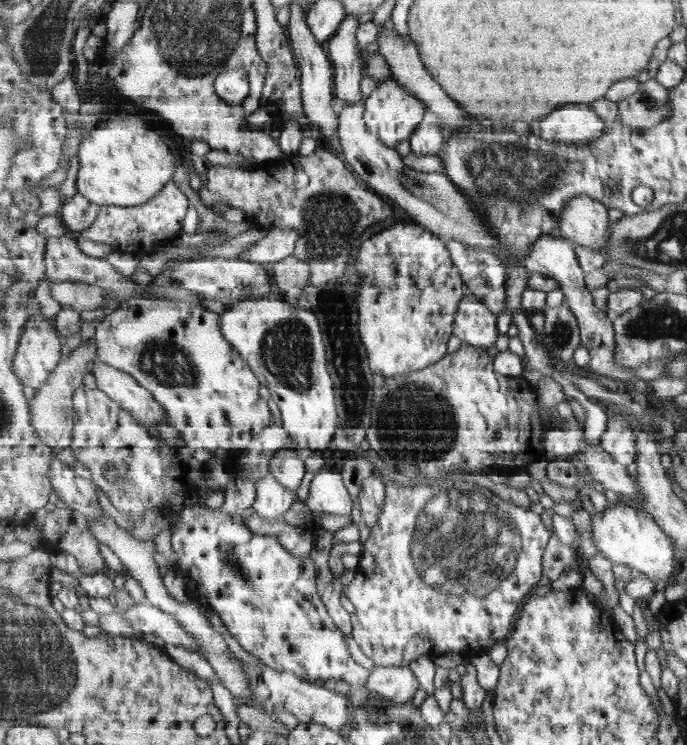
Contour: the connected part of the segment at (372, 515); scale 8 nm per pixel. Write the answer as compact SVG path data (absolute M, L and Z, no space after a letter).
M375 474L363 480L359 492L361 518L373 530L385 506L387 483Z

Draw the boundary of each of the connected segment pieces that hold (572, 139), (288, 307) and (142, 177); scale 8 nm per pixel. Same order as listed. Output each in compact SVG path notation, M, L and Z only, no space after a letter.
M588 103L565 104L541 120L539 126L541 132L537 134L563 144L592 144L592 140L606 134L605 122Z
M261 299L242 301L241 303L233 304L232 306L226 306L225 312L220 315L219 324L221 324L221 332L223 332L223 336L225 336L232 346L242 354L242 357L251 365L251 368L254 369L254 373L258 376L262 386L265 386L269 390L271 399L278 405L282 412L281 419L284 427L298 442L298 448L302 451L302 454L319 454L321 451L325 450L325 448L331 448L332 440L335 438L336 432L338 431L338 412L336 409L337 397L335 397L334 381L328 371L326 344L317 316L305 305L295 306L288 301L281 299Z
M113 113L102 120L101 126L84 136L78 151L77 192L101 206L132 207L147 203L157 196L173 180L177 160L171 148L165 144L154 126L145 126L135 115Z

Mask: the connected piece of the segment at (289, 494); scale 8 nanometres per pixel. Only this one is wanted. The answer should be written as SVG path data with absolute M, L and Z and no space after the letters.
M272 472L260 478L256 484L257 494L254 510L265 520L283 520L283 514L295 500L300 500L297 491L283 486Z

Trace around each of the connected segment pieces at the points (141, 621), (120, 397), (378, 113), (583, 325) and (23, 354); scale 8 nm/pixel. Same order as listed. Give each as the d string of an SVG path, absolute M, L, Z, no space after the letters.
M151 602L134 604L121 615L128 619L130 626L141 634L155 634L165 643L178 644L191 652L202 654L198 640L187 632L172 614L163 612Z
M99 358L93 360L91 373L96 379L97 388L132 412L141 424L148 424L149 427L154 428L163 416L167 418L166 410L155 401L149 390L138 384L131 373L108 365Z
M392 74L378 83L378 87L365 102L364 119L367 128L379 141L391 148L410 139L427 114L425 103L413 96Z
M559 232L542 234L537 240L537 244L535 244L535 248L533 248L533 252L531 252L531 256L527 256L524 259L514 259L514 260L522 260L522 266L528 269L530 272L539 272L541 274L545 274L549 276L549 278L555 278L555 281L561 283L561 291L565 296L565 300L569 304L573 314L578 320L578 326L580 328L581 337L582 337L582 346L588 349L589 355L591 356L591 361L589 362L590 368L598 374L605 375L611 377L613 380L617 380L620 382L632 382L640 384L639 379L635 375L635 370L632 368L626 368L626 366L622 366L622 364L618 364L616 362L616 337L615 337L615 327L613 327L614 318L609 316L606 312L602 312L595 306L595 302L593 302L593 294L589 292L589 288L587 288L587 284L585 284L585 274L583 272L583 267L579 264L579 260L577 260L576 254L576 244L574 241L567 239Z
M41 314L28 320L14 358L14 371L25 386L43 386L61 362L63 338L57 331Z

